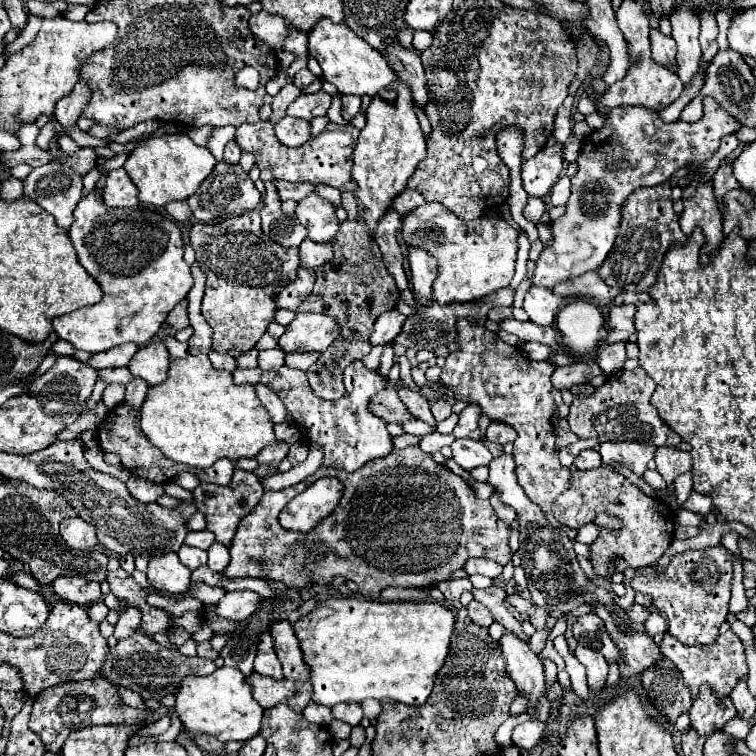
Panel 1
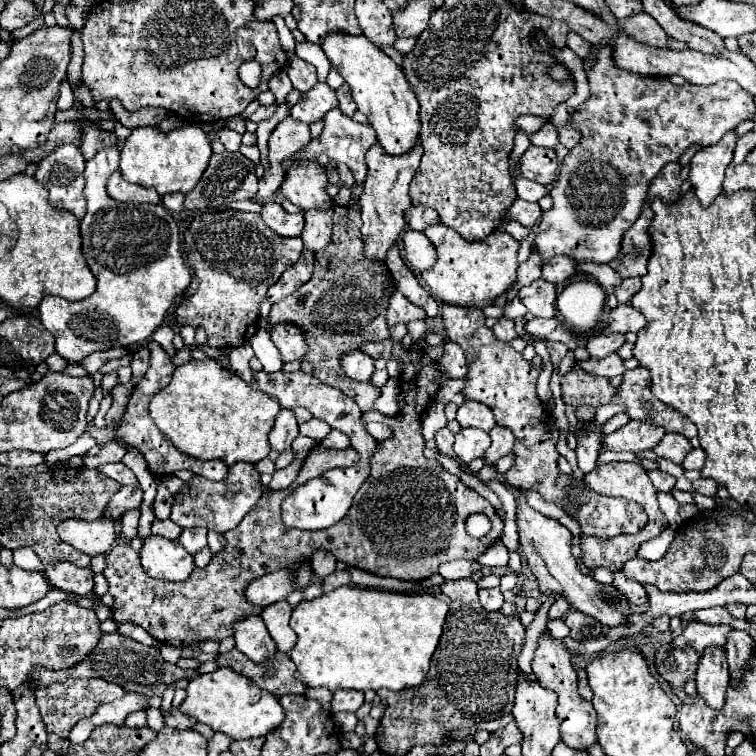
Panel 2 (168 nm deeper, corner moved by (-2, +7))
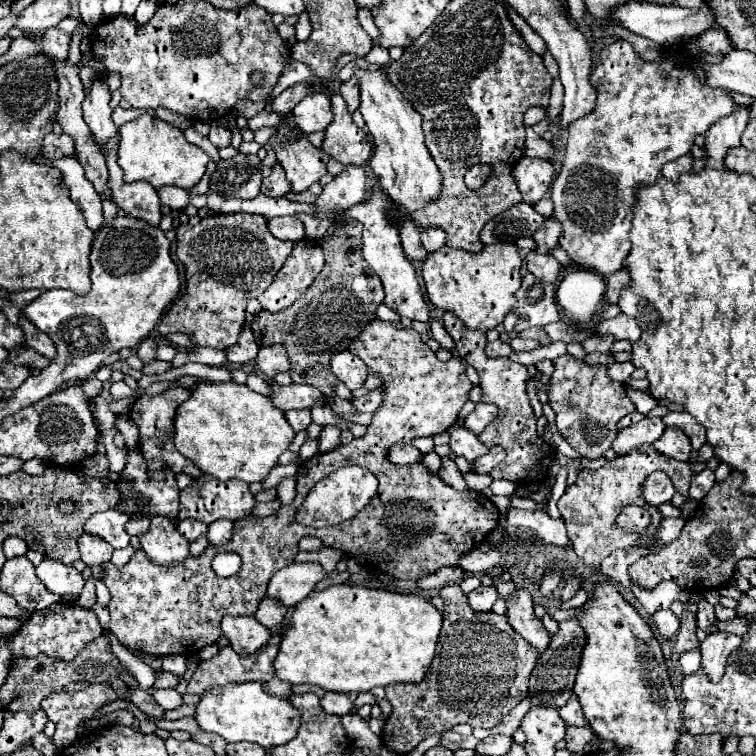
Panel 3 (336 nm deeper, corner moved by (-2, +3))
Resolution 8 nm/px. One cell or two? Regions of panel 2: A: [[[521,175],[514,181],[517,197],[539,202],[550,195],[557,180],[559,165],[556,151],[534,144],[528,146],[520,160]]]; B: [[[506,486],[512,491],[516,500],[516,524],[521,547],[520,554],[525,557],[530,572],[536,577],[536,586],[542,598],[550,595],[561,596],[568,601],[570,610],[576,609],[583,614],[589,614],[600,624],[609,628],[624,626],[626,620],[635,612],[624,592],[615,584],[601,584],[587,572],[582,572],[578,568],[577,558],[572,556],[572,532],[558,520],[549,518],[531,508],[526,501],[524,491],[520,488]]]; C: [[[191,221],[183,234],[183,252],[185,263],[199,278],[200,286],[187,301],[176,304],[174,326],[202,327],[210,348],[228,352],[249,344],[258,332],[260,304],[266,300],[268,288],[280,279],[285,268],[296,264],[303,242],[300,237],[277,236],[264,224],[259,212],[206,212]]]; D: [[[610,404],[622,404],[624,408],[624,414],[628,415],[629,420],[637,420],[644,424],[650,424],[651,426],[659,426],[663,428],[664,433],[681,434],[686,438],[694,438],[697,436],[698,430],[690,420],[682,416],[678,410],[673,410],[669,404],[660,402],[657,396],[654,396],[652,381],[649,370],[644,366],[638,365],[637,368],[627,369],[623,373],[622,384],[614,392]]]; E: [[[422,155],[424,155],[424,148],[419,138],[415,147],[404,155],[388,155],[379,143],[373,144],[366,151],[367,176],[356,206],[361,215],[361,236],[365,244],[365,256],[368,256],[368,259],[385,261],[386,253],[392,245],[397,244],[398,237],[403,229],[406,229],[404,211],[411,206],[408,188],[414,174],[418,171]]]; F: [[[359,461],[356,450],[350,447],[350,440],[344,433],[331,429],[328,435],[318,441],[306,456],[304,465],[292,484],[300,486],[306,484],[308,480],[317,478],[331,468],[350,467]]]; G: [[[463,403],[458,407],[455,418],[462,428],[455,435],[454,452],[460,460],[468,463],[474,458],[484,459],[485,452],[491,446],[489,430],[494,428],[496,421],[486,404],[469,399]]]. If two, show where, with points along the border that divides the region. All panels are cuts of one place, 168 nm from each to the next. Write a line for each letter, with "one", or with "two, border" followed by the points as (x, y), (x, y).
A: two, border (521, 175), (535, 181), (549, 188)
B: one
C: one
D: one
E: one
F: two, border (318, 445), (333, 448), (349, 447)
G: two, border (462, 428), (468, 426), (477, 427), (488, 432)

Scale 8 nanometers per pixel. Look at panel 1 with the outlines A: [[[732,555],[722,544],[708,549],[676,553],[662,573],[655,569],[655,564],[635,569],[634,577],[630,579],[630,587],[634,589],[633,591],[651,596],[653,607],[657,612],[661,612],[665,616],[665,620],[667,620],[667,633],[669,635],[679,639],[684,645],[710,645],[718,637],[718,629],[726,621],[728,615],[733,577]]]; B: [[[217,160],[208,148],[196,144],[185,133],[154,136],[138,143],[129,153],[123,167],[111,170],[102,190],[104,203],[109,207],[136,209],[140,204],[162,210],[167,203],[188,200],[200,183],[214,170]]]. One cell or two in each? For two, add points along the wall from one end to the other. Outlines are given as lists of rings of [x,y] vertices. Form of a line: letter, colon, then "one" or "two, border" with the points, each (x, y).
A: one
B: two, border (123, 167), (125, 173), (137, 189), (140, 203)

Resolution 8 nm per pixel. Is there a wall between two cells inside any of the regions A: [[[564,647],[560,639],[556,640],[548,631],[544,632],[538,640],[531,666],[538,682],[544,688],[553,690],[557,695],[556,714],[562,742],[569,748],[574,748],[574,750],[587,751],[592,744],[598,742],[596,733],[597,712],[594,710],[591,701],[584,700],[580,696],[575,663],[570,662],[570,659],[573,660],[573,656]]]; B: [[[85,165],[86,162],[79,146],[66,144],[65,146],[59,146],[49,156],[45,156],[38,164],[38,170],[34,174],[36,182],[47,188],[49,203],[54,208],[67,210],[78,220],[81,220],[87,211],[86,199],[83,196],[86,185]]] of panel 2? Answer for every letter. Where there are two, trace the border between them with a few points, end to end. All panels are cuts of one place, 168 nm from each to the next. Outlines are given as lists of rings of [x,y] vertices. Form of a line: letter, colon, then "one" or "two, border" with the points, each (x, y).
A: one
B: one

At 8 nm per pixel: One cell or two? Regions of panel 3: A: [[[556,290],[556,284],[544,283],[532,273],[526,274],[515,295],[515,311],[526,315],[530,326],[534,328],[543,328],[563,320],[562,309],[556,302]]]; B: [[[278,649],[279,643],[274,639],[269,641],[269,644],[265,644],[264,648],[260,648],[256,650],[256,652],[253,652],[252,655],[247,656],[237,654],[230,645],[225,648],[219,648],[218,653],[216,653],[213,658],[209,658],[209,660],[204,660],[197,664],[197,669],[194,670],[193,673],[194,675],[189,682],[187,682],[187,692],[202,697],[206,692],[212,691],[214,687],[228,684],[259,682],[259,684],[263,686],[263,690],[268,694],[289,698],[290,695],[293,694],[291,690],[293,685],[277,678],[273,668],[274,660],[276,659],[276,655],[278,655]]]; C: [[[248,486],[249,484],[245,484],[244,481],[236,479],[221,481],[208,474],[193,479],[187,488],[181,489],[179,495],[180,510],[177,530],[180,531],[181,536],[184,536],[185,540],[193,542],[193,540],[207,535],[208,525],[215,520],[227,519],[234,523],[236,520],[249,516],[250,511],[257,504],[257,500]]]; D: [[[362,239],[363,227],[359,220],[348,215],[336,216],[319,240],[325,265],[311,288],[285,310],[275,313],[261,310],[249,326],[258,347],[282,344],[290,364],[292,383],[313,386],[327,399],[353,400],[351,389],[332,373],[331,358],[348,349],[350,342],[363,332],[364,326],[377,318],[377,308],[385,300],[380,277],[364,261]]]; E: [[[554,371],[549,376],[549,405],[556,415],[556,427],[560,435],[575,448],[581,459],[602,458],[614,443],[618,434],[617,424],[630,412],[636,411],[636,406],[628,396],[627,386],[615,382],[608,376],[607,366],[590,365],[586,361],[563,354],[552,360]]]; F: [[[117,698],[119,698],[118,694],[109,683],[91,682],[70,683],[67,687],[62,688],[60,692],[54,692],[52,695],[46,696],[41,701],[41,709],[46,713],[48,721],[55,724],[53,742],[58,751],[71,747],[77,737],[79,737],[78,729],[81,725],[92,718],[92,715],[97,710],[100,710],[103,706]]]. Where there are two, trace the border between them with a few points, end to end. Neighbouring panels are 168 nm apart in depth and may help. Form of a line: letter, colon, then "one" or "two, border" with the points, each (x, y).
A: one
B: one
C: two, border (179, 521), (185, 518), (194, 518), (203, 521), (207, 525)
D: one
E: one
F: one

